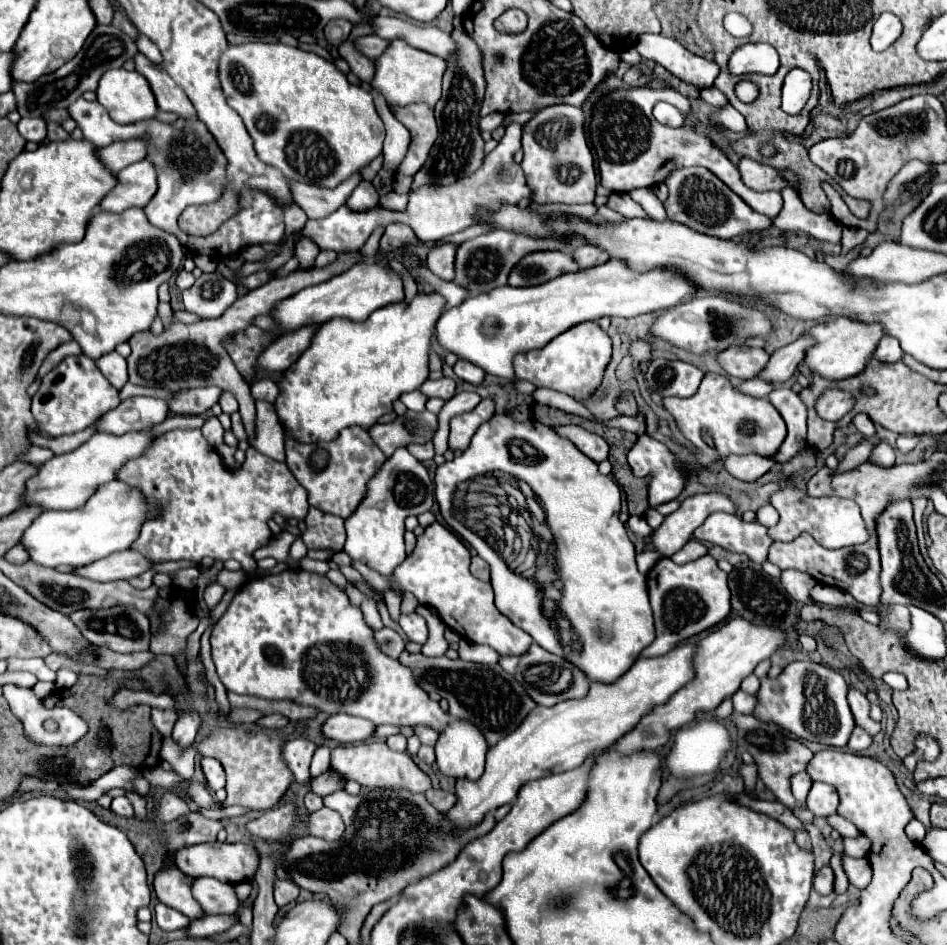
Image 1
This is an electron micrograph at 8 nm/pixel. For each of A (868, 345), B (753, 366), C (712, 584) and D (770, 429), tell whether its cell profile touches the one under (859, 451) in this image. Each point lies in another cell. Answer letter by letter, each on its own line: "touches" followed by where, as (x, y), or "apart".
A: apart
B: apart
C: apart
D: apart

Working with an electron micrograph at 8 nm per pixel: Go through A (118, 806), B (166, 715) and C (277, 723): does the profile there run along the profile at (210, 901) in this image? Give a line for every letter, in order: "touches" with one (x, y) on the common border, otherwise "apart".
A: apart
B: apart
C: apart

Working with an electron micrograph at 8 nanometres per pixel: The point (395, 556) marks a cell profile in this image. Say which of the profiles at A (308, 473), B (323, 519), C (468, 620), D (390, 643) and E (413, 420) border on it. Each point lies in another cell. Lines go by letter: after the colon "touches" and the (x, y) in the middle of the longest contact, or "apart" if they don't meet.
A: touches (365, 489)
B: touches (345, 534)
C: touches (376, 569)
D: apart
E: touches (395, 449)

